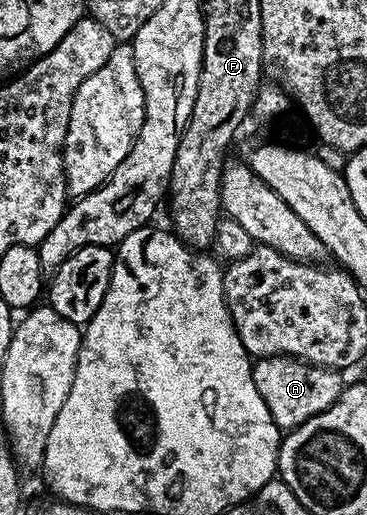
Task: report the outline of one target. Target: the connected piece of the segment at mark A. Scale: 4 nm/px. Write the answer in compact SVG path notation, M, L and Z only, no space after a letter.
M261 357L252 364L251 370L253 383L257 383L257 391L261 391L261 399L265 399L269 415L273 415L283 431L295 429L301 423L313 419L313 415L325 411L339 398L345 385L336 370L311 365L297 357Z

